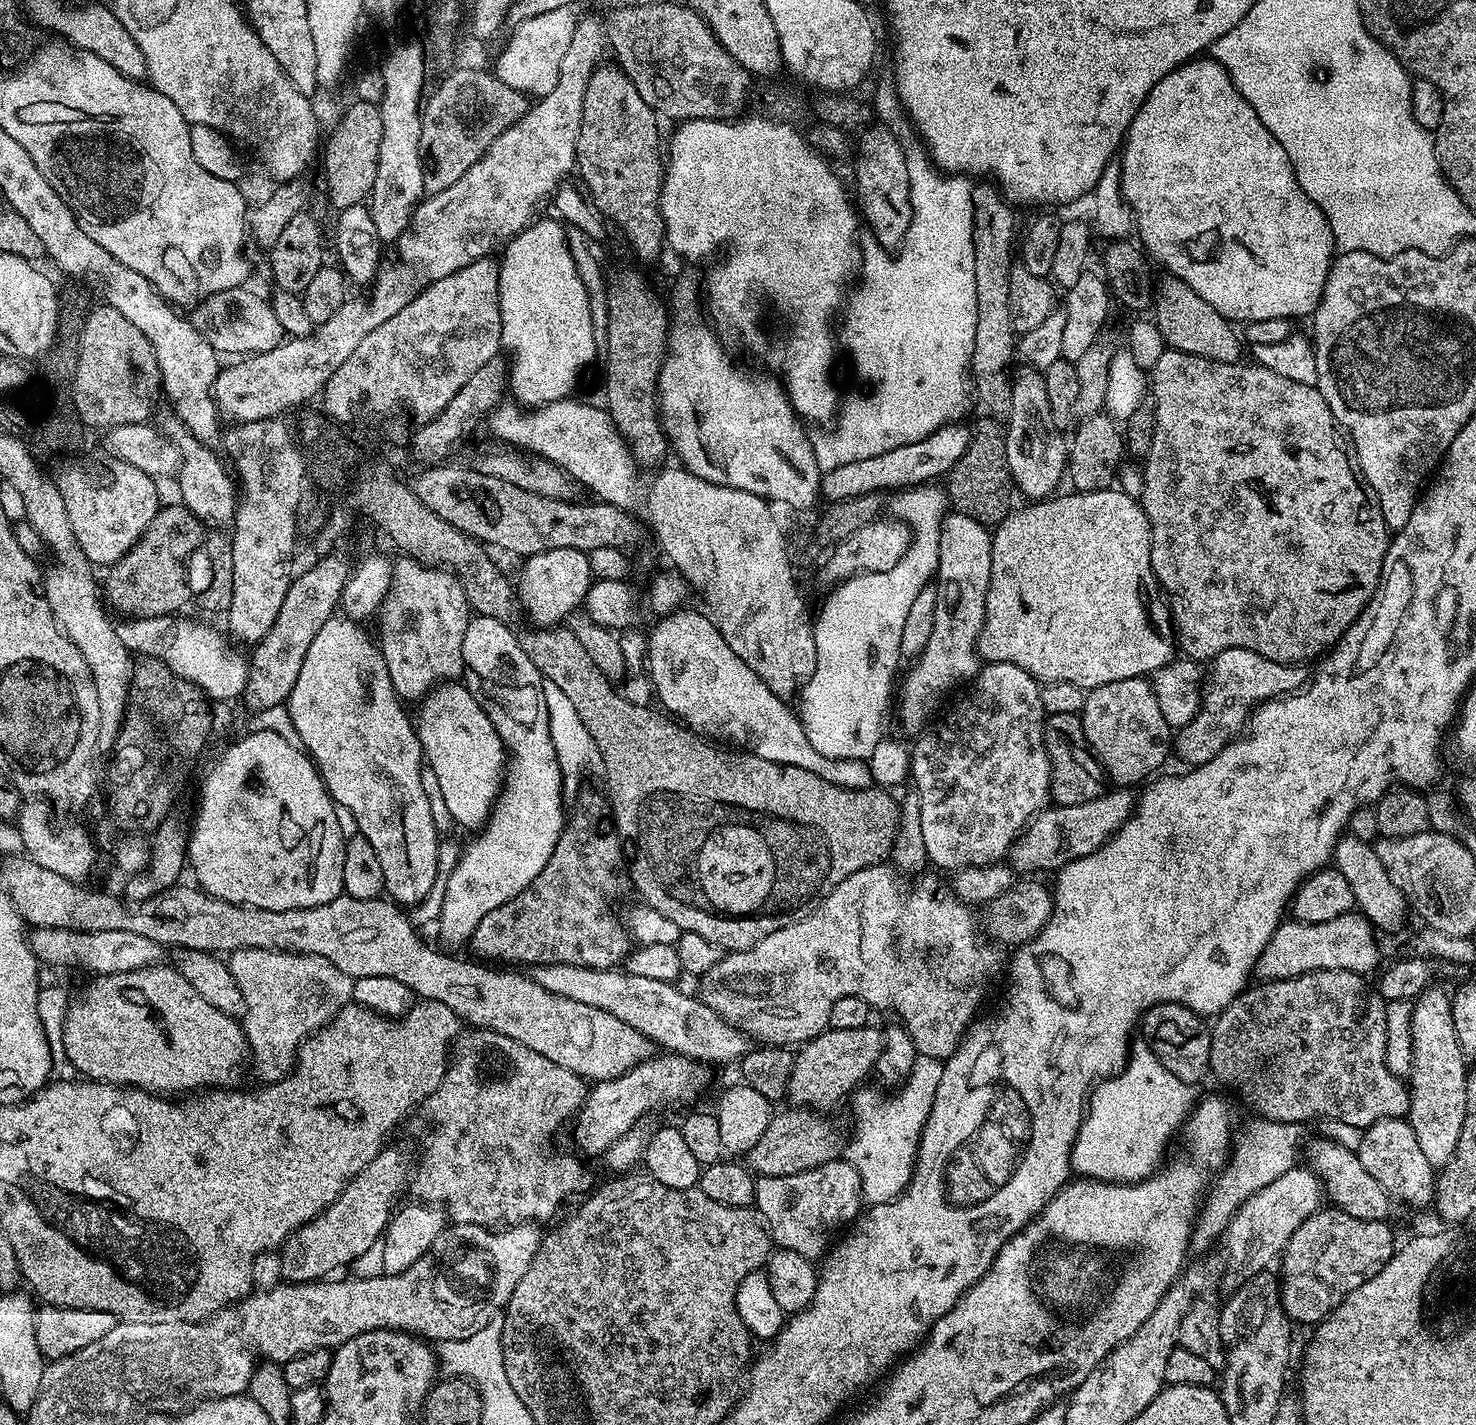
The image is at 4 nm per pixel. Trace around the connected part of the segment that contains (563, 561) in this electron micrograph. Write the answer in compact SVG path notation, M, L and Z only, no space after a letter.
M559 548L546 550L542 554L534 554L523 561L520 568L520 581L514 587L518 593L518 603L525 617L536 623L540 630L548 630L559 625L561 621L572 615L583 605L592 589L592 561L589 553L578 549Z

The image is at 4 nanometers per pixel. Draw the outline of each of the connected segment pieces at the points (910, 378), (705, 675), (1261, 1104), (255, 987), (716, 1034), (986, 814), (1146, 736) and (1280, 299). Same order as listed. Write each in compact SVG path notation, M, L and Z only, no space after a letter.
M908 144L908 154L905 158L906 174L910 174L910 190L912 191L912 225L904 235L904 243L900 245L895 255L890 254L889 249L882 247L875 238L868 238L868 241L863 241L858 283L851 289L850 295L846 300L846 311L843 313L843 316L845 315L844 340L842 336L843 347L844 344L848 347L848 356L852 359L852 368L856 371L857 378L860 379L860 392L854 393L849 400L847 397L841 403L834 423L827 429L829 432L820 441L818 439L815 441L816 461L821 473L834 470L846 462L874 458L878 454L886 454L900 446L925 440L928 436L938 431L939 428L953 422L963 421L965 419L964 415L972 408L972 400L974 401L972 373L970 371L972 351L974 350L974 330L976 329L974 242L972 241L972 221L974 219L972 189L974 184L971 179L965 178L963 175L945 174L941 169L933 165L928 152L920 152L920 148L916 148L916 144Z
M677 610L671 612L668 616L659 617L660 633L656 636L656 649L651 649L650 655L646 660L646 667L652 671L650 675L650 684L653 689L660 688L660 700L664 704L684 704L683 719L691 724L691 727L696 730L705 730L704 728L720 728L720 736L724 740L729 740L729 745L732 746L747 746L757 756L766 758L770 762L778 762L779 764L793 764L802 770L810 770L814 774L818 774L818 778L826 778L826 782L834 782L834 786L839 788L849 788L850 790L862 790L863 788L873 787L874 773L869 768L869 765L862 760L835 760L834 758L826 758L822 754L813 751L810 742L804 733L804 725L800 723L799 715L795 711L792 712L787 708L785 701L781 697L774 694L774 690L770 690L770 686L766 686L766 682L762 682L762 678L758 678L758 674L754 674L754 670L750 670L750 666L746 666L746 662L742 662L742 658L738 658L734 654L734 650L730 650L730 646L726 646L726 638L722 638L722 634L712 623L711 619L703 611L700 612L684 612L685 610Z
M1322 970L1249 987L1211 1025L1211 1075L1236 1088L1257 1117L1283 1124L1304 1126L1307 1120L1337 1120L1363 1130L1378 1120L1407 1117L1412 1098L1409 1085L1388 1069L1388 1006L1379 991L1364 980L1358 972Z
M243 948L231 953L226 960L230 974L242 990L242 1029L248 1040L250 1068L256 1071L260 1082L281 1080L296 1067L296 1051L308 1036L326 1026L338 1014L338 1010L352 1003L353 977L342 974L338 966L326 962L321 956L307 956L301 952L276 952L273 948Z
M541 964L531 969L532 979L538 982L550 994L562 994L562 998L574 998L574 1002L586 1002L586 1006L594 1006L598 1010L606 1010L614 1014L626 1026L638 1030L645 1038L652 1041L653 1045L662 1047L669 1053L678 1056L688 1056L691 1060L712 1064L728 1064L739 1061L740 1057L750 1047L749 1037L745 1036L739 1028L728 1024L710 1006L696 996L687 996L678 990L675 983L666 981L655 981L654 978L632 976L625 970L609 970L602 972L593 968L582 968L578 966L566 966L565 964Z
M985 663L963 693L965 696L940 721L937 719L915 737L916 745L910 748L910 778L916 783L922 842L931 863L959 870L1003 861L1033 816L1044 811L1052 795L1052 771L1044 745L1046 713L1040 689L1037 680L1018 666Z
M1142 676L1122 678L1122 682L1106 682L1106 686L1091 689L1084 697L1084 710L1080 721L1084 731L1083 743L1104 769L1105 777L1111 783L1113 780L1113 785L1116 786L1133 786L1132 784L1140 783L1143 785L1161 771L1159 768L1167 762L1168 752L1170 756L1174 748L1173 729L1169 728L1166 718L1162 718L1162 710L1158 707L1158 698L1151 683Z
M1193 58L1186 64L1179 64L1170 74L1166 74L1166 78L1162 78L1162 82L1158 82L1158 86L1150 90L1146 102L1142 102L1138 114L1130 122L1118 163L1120 185L1124 191L1125 201L1132 208L1134 228L1138 236L1140 232L1138 240L1143 251L1153 261L1156 259L1164 267L1163 271L1167 275L1176 276L1182 282L1186 282L1186 286L1190 286L1194 294L1210 302L1210 306L1214 306L1218 314L1222 314L1233 322L1239 322L1239 320L1240 322L1251 320L1261 322L1262 319L1292 320L1296 316L1308 318L1316 311L1324 293L1324 283L1328 272L1332 269L1334 253L1337 251L1334 234L1330 230L1330 222L1324 211L1304 193L1302 186L1298 186L1296 171L1286 150L1282 150L1278 138L1274 138L1274 134L1270 134L1270 130L1262 126L1262 118L1258 118L1254 106L1250 106L1250 102L1242 98L1230 74L1219 62L1211 58Z

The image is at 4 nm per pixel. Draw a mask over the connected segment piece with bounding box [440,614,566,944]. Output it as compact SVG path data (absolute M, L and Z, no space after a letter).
M479 614L473 615L464 628L464 637L462 638L464 674L462 680L470 690L474 702L478 702L478 706L490 718L490 722L494 726L498 738L504 743L506 767L504 769L504 778L500 785L500 793L496 796L496 802L492 806L492 813L488 816L488 823L484 825L482 831L477 835L481 836L477 840L469 842L468 849L461 854L460 861L453 866L452 873L448 876L448 885L444 888L444 901L440 904L440 936L448 944L460 944L463 940L464 943L471 941L478 922L482 922L482 918L486 918L486 914L490 914L490 910L498 910L498 906L502 906L514 899L518 894L522 894L522 890L526 890L530 886L530 882L534 882L534 878L538 878L538 874L542 874L546 862L550 862L550 854L554 854L554 846L558 846L558 838L564 833L566 823L566 811L564 812L564 780L560 777L562 765L560 759L556 757L556 747L552 741L552 725L554 721L548 715L549 697L547 695L544 696L546 681L534 666L534 662L530 662L521 637L516 637L512 631L513 629L509 625L503 624L501 620L495 620L489 616Z

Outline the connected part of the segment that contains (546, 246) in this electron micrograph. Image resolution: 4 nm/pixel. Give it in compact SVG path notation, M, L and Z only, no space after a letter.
M533 219L527 228L522 229L517 236L513 236L511 240L507 241L506 247L503 249L503 252L505 251L504 257L499 257L498 260L500 266L500 346L505 353L508 351L512 355L512 366L510 364L510 375L508 377L507 387L510 389L511 399L516 399L513 401L517 405L523 406L528 410L541 408L544 404L549 404L550 402L569 399L575 393L572 391L576 388L576 379L579 378L580 371L596 355L598 356L598 349L594 338L594 326L591 322L590 298L584 285L585 277L581 276L580 271L576 269L572 252L568 249L568 232L566 231L565 225L559 219L540 219Z

